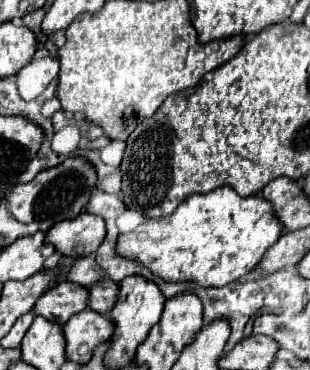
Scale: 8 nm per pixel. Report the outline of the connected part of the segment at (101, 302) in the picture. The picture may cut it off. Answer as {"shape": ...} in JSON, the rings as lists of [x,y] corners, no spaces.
{"shape":[[[102,279],[88,287],[88,309],[100,315],[108,315],[112,303],[116,303],[116,295],[118,295],[116,283],[112,283],[112,279]]]}

